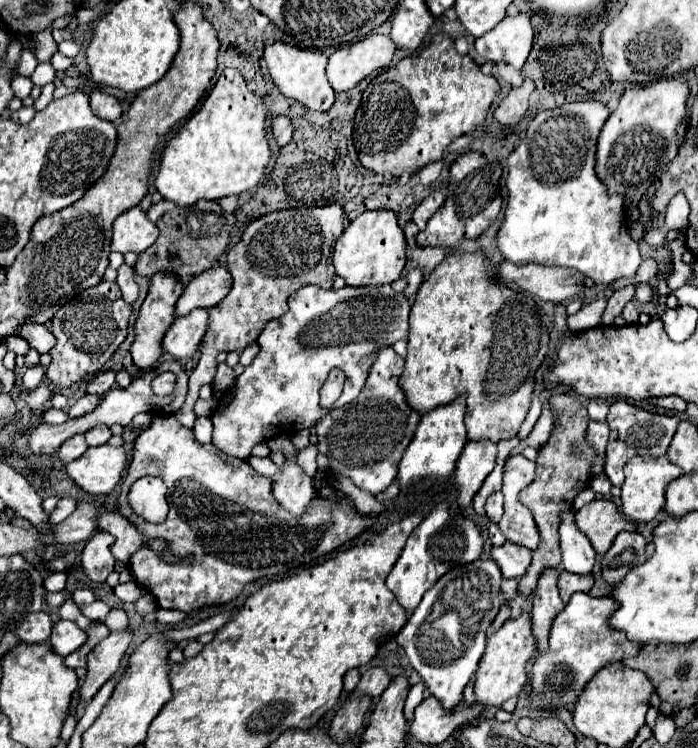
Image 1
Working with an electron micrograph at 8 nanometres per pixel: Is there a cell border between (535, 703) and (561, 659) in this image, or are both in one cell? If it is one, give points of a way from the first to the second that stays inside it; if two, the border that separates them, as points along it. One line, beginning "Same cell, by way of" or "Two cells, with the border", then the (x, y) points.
Same cell, by way of (543, 664)

